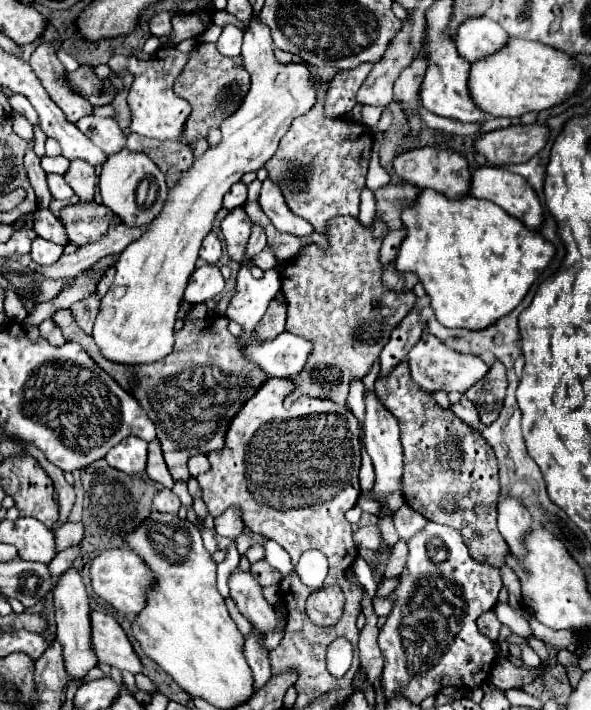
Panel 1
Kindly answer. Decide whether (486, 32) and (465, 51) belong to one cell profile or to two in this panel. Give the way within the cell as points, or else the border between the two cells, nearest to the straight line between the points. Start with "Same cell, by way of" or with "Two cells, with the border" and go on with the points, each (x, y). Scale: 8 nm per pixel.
Same cell, by way of (473, 38)

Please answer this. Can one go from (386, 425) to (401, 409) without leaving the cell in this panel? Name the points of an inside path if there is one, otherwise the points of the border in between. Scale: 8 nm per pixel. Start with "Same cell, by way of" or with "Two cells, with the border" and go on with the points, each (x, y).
Two cells, with the border (374, 391), (376, 399), (379, 399), (379, 402), (384, 404), (385, 408), (398, 420), (404, 456), (402, 493)

